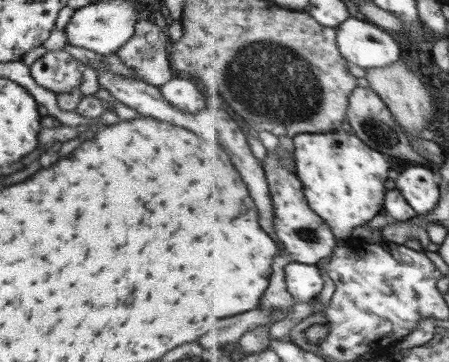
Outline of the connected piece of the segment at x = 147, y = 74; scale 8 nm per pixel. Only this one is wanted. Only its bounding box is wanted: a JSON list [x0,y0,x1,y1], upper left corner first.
[115,19,173,87]

